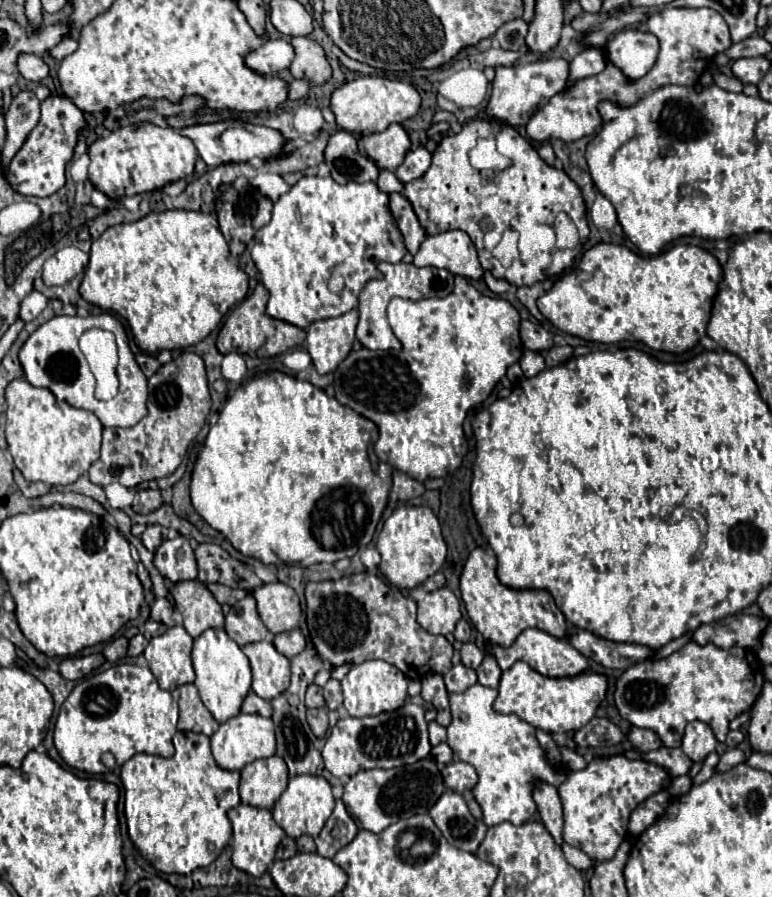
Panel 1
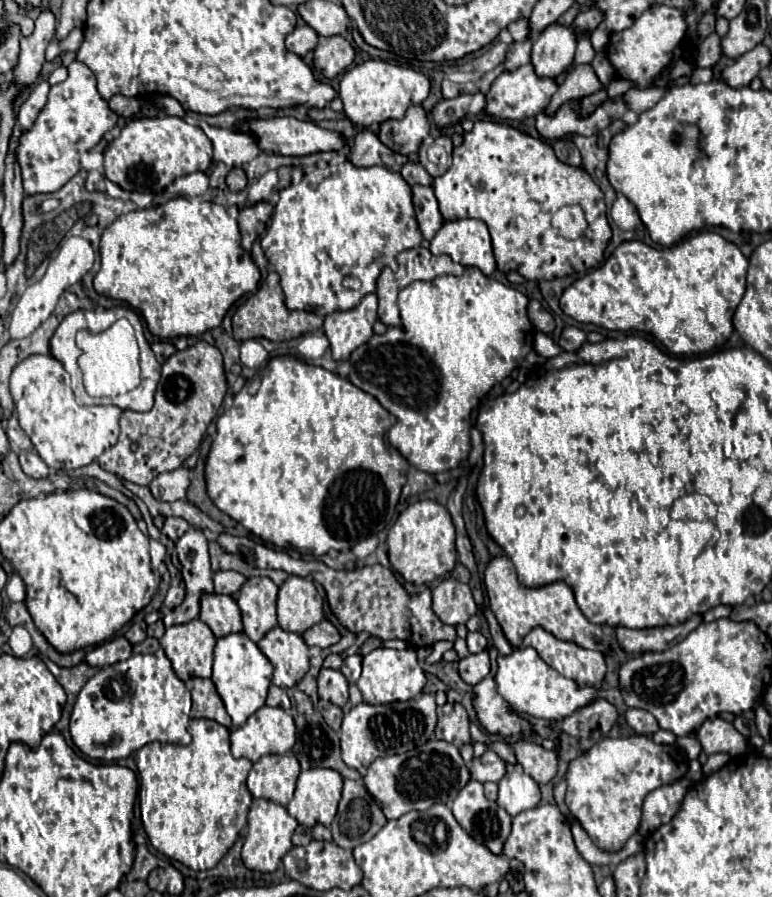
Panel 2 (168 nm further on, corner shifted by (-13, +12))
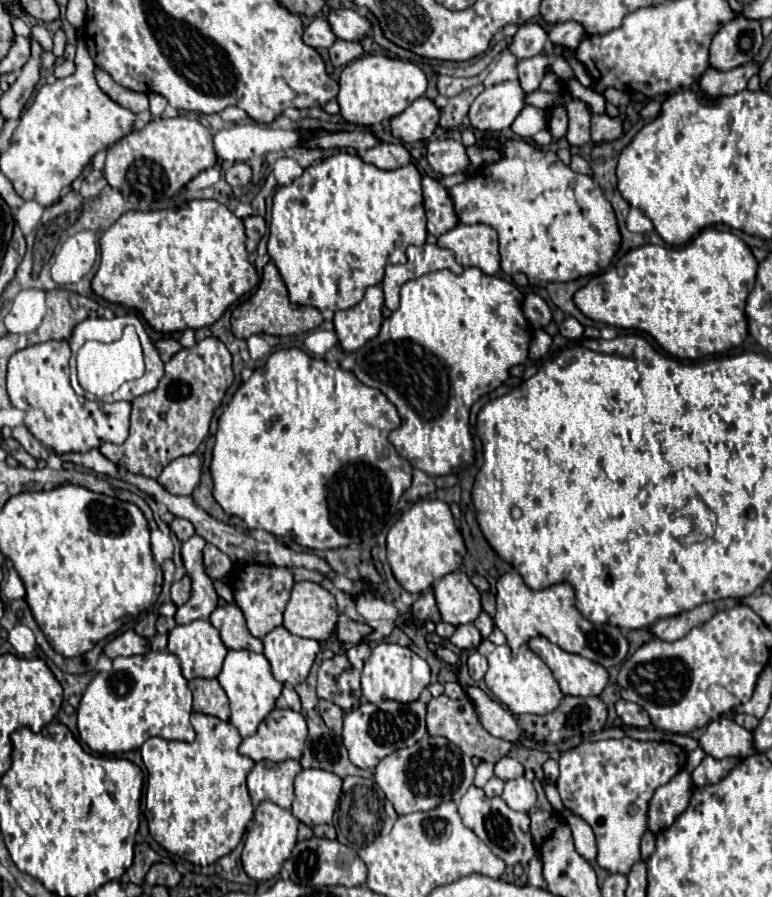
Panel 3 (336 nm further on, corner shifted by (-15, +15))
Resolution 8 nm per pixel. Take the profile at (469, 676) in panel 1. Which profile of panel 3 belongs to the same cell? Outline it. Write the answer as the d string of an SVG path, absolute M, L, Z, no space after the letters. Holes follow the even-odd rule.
M474 650L474 652L468 656L468 670L470 670L470 676L472 676L476 682L482 680L484 674L486 674L486 670L488 670L486 658L484 658L480 652Z

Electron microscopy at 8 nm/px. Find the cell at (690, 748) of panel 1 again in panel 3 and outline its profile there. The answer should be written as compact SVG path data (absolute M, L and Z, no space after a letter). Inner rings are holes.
M730 718L712 720L698 742L712 758L744 758L756 752L752 744L752 732L738 726Z

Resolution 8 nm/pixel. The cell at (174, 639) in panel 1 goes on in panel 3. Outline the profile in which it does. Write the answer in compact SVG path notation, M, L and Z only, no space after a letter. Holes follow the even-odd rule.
M194 620L172 628L168 634L168 650L180 658L186 680L216 678L228 652L210 620Z

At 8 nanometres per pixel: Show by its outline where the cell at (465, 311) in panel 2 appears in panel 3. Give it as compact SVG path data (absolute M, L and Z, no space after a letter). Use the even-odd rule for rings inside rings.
M472 266L472 268L466 268L466 270L464 270L462 274L458 274L458 276L456 276L454 272L448 272L448 270L430 272L430 274L424 274L424 276L416 278L416 280L406 282L406 284L400 288L400 308L398 308L396 312L392 312L390 318L384 320L382 330L380 330L378 336L372 338L370 342L366 342L366 344L356 352L356 366L354 366L354 370L352 370L354 376L356 376L362 384L372 386L372 388L378 388L378 390L396 406L396 410L398 410L398 414L400 414L400 418L402 418L402 424L400 424L400 428L396 428L396 430L390 432L390 442L394 444L394 448L398 450L398 454L400 454L402 458L406 458L414 468L424 470L428 476L444 476L444 474L458 474L458 472L466 470L466 468L474 462L474 442L472 442L470 428L468 428L472 404L474 404L480 396L484 396L484 394L496 390L496 388L508 378L510 368L516 366L516 364L522 364L522 362L528 358L528 346L530 346L530 342L532 342L534 330L530 328L530 324L528 324L528 320L526 320L526 316L524 316L524 312L522 312L522 302L524 302L524 296L522 296L522 292L520 292L514 284L510 284L510 282L498 278L498 276L488 276L488 274L480 272L480 268L474 268L474 266Z

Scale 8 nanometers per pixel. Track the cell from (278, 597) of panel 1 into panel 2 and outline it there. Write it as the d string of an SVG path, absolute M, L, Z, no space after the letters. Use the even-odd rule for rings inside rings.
M290 575L278 591L278 625L284 631L302 635L324 619L324 601L314 583Z

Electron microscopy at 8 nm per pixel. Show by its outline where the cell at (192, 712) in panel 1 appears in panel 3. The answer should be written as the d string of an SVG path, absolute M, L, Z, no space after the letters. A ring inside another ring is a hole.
M196 678L191 683L193 694L192 710L200 714L210 714L220 720L230 718L230 706L226 692L218 684L216 678L206 680L206 678Z

